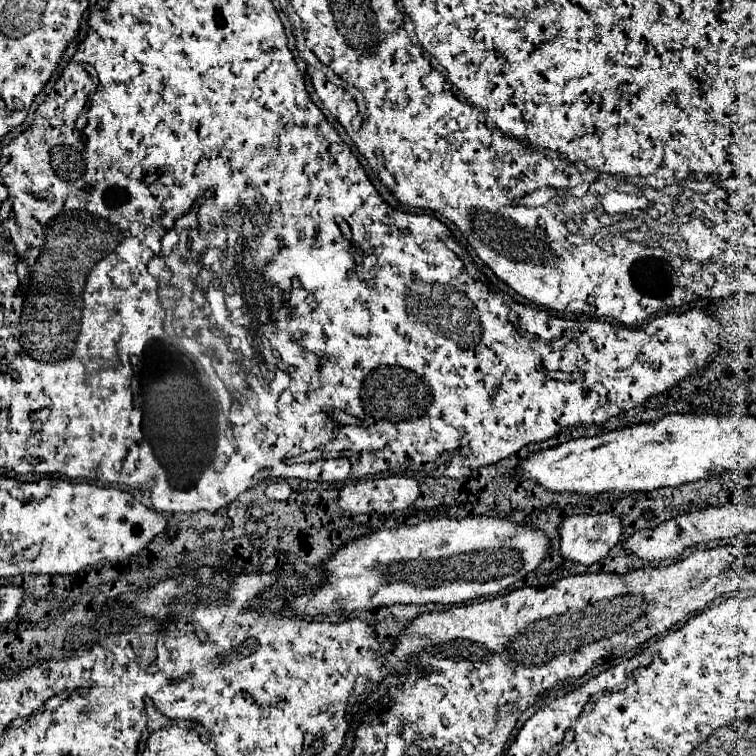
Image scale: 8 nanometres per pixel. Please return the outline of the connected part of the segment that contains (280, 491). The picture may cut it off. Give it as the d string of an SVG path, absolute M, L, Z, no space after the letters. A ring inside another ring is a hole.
M279 480L279 482L269 484L267 490L265 490L265 494L267 494L267 498L271 498L271 500L287 500L289 494L291 494L291 486L289 486L285 480Z

